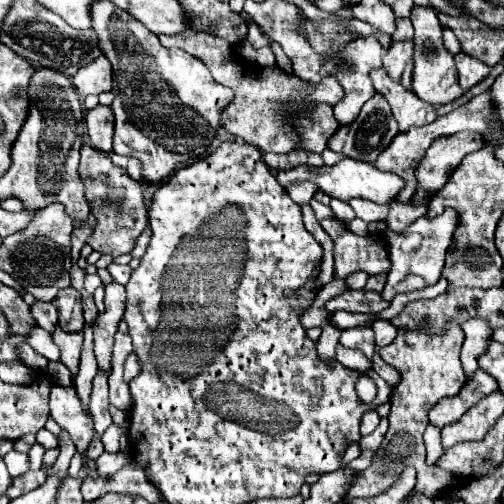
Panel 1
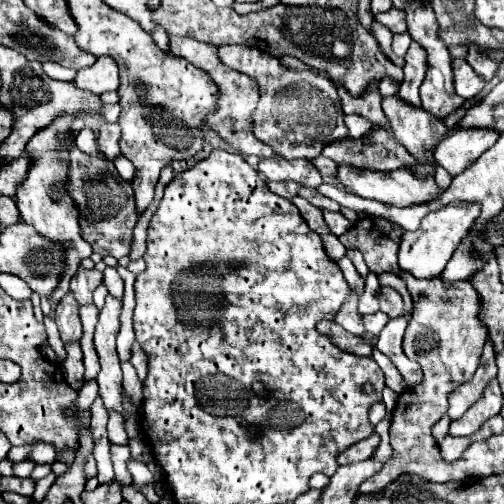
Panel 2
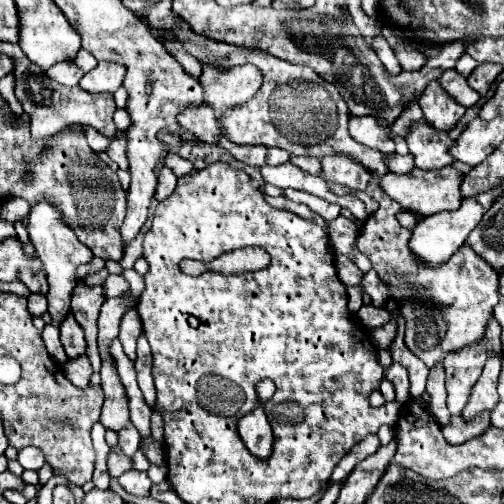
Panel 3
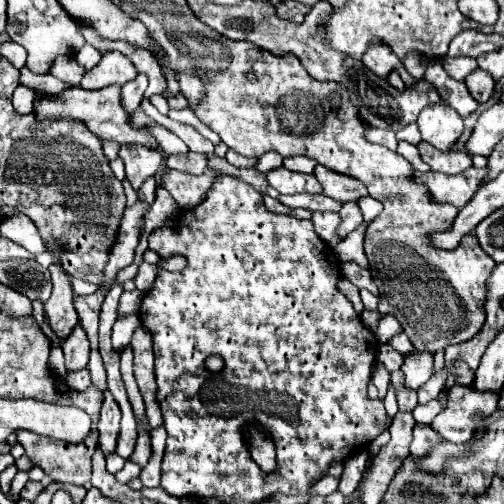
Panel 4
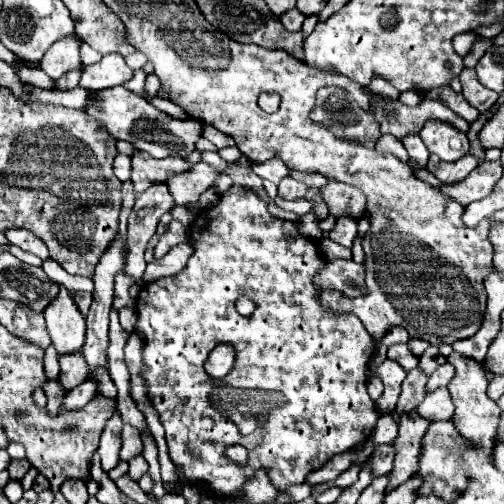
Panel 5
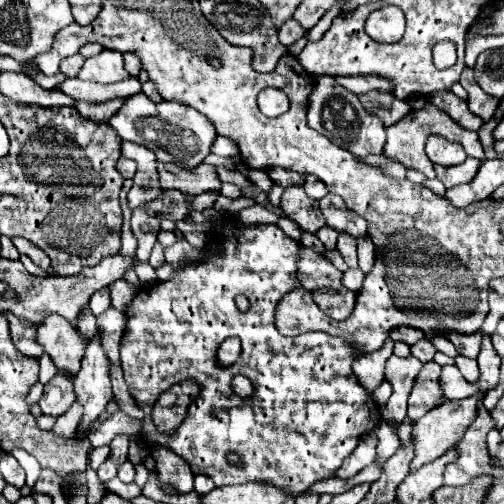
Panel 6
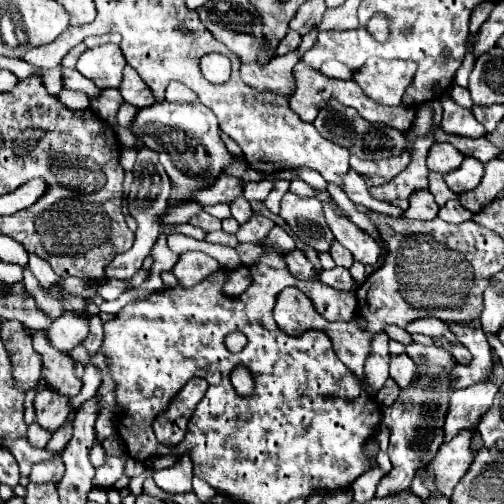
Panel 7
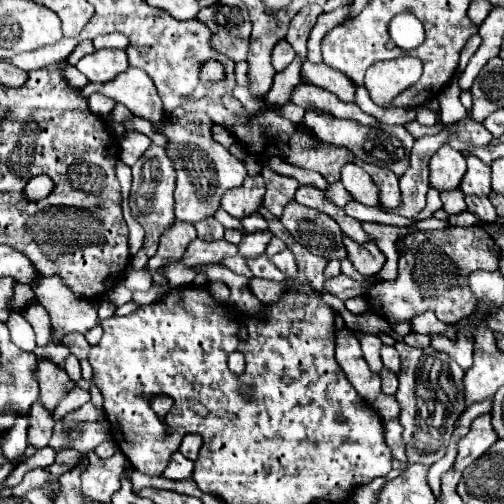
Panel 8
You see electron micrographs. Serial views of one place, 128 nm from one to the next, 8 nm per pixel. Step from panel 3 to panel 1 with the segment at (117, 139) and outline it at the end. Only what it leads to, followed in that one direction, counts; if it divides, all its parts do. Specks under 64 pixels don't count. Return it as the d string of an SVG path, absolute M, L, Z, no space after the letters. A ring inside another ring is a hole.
M98 104L96 108L88 110L86 114L86 128L88 128L88 138L92 146L100 152L112 152L112 130L114 130L114 120L112 120L112 110L110 106Z

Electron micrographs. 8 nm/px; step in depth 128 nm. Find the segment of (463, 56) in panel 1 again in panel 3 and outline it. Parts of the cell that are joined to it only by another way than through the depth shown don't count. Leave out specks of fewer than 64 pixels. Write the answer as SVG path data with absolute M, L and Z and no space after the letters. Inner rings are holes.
M452 68L452 70L446 70L446 72L442 74L440 82L442 82L444 90L446 90L456 102L460 102L460 104L466 106L466 108L474 106L474 104L480 100L480 94L478 94L476 90L472 90L470 84L468 84L468 80L466 80L460 72L456 72L454 68Z

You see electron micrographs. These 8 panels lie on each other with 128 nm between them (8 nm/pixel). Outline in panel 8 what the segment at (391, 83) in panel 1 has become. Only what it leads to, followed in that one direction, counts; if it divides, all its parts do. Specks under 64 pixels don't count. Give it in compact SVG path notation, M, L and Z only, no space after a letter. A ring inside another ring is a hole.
M468 156L468 170L460 182L460 190L464 194L488 196L490 194L490 166L486 166L476 156Z

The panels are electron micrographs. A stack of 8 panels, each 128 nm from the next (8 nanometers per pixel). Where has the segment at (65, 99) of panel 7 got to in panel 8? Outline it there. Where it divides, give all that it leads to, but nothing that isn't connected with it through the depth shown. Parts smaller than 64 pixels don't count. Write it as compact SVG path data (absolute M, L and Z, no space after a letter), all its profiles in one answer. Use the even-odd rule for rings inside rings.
M128 68L120 72L116 80L104 84L88 83L78 90L82 98L88 98L93 93L102 93L112 100L124 104L134 116L142 116L150 122L158 122L162 118L162 100L146 72L138 68ZM174 110L172 116L154 124L156 132L162 134L168 144L166 152L176 170L176 190L174 190L174 214L178 220L194 224L204 216L212 216L220 206L220 196L232 188L240 186L246 176L244 160L232 156L228 148L212 140L212 120L206 114L186 114L184 110Z

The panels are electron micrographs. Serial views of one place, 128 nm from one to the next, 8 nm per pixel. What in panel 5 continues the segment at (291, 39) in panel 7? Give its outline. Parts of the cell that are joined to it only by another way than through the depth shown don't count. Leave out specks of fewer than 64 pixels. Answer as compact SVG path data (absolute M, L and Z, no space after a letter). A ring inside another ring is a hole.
M292 8L292 10L284 12L284 16L280 16L280 22L282 22L282 24L284 24L284 28L286 28L286 30L290 30L290 32L300 30L304 20L306 20L306 16L304 16L298 8Z

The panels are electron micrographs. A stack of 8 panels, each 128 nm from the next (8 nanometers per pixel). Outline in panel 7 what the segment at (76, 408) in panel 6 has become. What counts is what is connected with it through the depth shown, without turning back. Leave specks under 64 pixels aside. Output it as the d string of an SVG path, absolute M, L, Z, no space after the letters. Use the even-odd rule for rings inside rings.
M68 420L68 422L64 422L56 432L52 432L52 438L50 438L50 442L46 444L46 448L52 448L52 450L60 452L70 438L72 438L72 422Z

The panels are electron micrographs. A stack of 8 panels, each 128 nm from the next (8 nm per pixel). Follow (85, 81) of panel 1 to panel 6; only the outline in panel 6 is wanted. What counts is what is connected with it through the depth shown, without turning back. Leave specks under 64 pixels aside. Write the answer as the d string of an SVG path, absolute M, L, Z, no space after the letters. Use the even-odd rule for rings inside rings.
M104 50L100 56L92 56L84 62L78 78L80 80L90 80L98 84L112 84L118 80L128 78L130 74L124 68L122 54L116 50Z

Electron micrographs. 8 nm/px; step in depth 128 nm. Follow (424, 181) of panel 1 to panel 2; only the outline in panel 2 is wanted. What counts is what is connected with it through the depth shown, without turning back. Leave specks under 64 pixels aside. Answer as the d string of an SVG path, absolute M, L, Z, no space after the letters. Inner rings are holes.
M470 128L470 130L456 130L454 134L446 136L434 150L436 166L444 166L448 174L460 174L472 160L476 160L482 152L486 152L496 140L498 132Z

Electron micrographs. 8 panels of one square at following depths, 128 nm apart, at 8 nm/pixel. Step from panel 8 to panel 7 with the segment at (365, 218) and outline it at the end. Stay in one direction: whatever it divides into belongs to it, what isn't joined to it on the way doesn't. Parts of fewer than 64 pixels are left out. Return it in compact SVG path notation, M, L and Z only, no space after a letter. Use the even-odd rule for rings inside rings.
M428 188L414 190L408 200L410 200L410 206L404 212L406 218L414 218L414 220L432 220L432 218L436 218L438 204L436 204L436 200L434 200L434 196Z

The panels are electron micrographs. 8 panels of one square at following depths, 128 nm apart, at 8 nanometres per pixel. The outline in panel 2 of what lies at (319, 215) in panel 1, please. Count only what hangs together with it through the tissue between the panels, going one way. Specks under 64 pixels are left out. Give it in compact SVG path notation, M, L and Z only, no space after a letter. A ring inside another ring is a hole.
M323 210L323 216L331 232L338 237L346 233L352 227L350 221L340 212Z

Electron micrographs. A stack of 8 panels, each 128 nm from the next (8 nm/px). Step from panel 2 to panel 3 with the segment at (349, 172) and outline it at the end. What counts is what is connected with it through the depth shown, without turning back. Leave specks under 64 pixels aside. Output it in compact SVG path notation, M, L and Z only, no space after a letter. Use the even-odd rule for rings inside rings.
M446 166L442 170L432 170L432 172L424 172L424 170L414 168L410 174L404 174L404 176L398 176L392 172L384 174L380 178L380 188L392 200L396 200L402 208L420 212L422 216L428 216L428 214L438 214L444 210L456 210L460 206L460 202L462 202L460 180L462 180L462 174L458 170L454 170L452 166Z

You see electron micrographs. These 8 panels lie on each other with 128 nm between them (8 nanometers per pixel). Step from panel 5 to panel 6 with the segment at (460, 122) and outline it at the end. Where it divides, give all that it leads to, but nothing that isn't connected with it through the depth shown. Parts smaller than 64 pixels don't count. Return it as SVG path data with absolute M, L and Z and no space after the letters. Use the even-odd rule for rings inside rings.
M426 104L422 110L410 110L400 122L392 124L386 128L386 134L388 134L388 142L384 146L384 152L388 152L388 156L392 156L394 160L400 160L402 164L406 164L406 168L416 168L420 170L426 178L434 178L434 168L424 152L424 144L426 144L426 138L430 134L442 134L446 136L448 140L456 140L460 142L464 148L466 148L466 154L468 156L474 156L474 158L480 158L484 160L484 152L482 152L482 144L478 140L478 134L476 132L470 132L466 128L462 128L460 124L456 124L446 112L438 110L436 106L432 104Z

